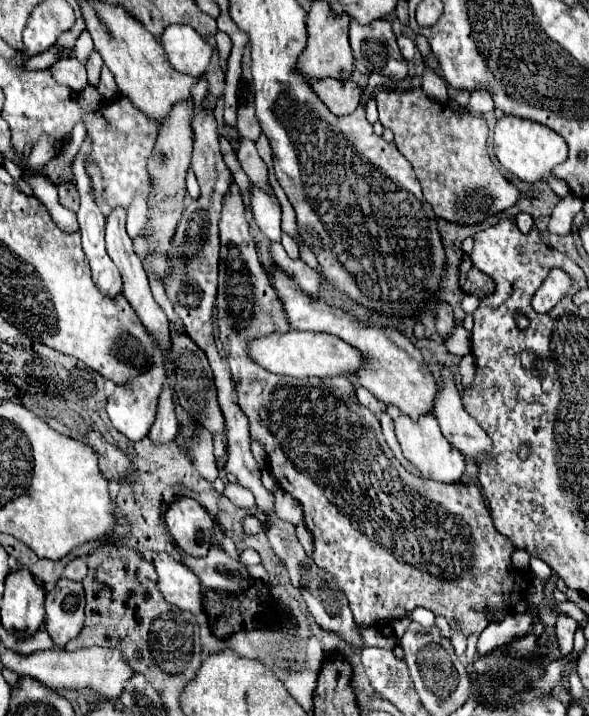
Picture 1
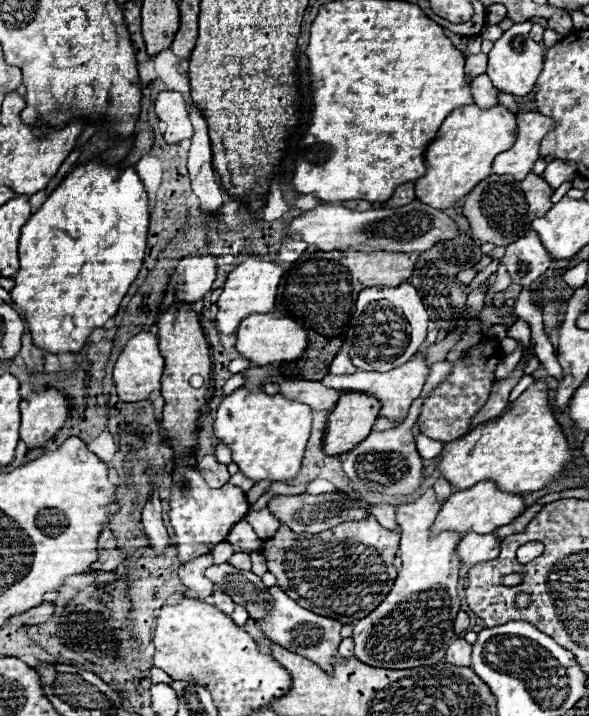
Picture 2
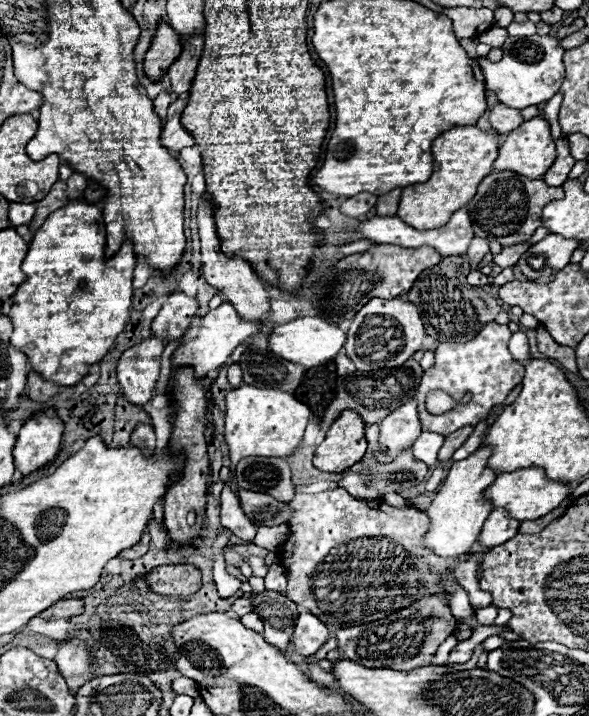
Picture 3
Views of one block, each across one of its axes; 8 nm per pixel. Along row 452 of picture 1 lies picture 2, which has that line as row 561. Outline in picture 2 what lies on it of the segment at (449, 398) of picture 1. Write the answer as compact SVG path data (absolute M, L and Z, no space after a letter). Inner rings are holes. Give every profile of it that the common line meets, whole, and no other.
M466 534L458 544L458 556L464 564L478 564L498 558L500 542L496 534Z

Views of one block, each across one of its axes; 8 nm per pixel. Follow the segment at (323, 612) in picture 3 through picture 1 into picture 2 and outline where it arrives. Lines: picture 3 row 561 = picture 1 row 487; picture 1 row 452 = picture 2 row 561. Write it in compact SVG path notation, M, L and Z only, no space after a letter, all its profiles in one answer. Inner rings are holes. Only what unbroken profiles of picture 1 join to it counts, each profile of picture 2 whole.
M368 514L368 518L360 522L342 522L340 526L320 534L296 534L286 528L286 524L282 524L274 538L268 538L260 546L260 554L266 558L268 570L278 578L278 586L300 606L320 616L336 618L342 624L352 624L360 618L366 618L372 610L376 610L376 606L380 606L382 598L390 594L392 584L398 576L398 570L394 568L394 558L398 552L400 532L400 528L388 530L380 526L372 514Z

